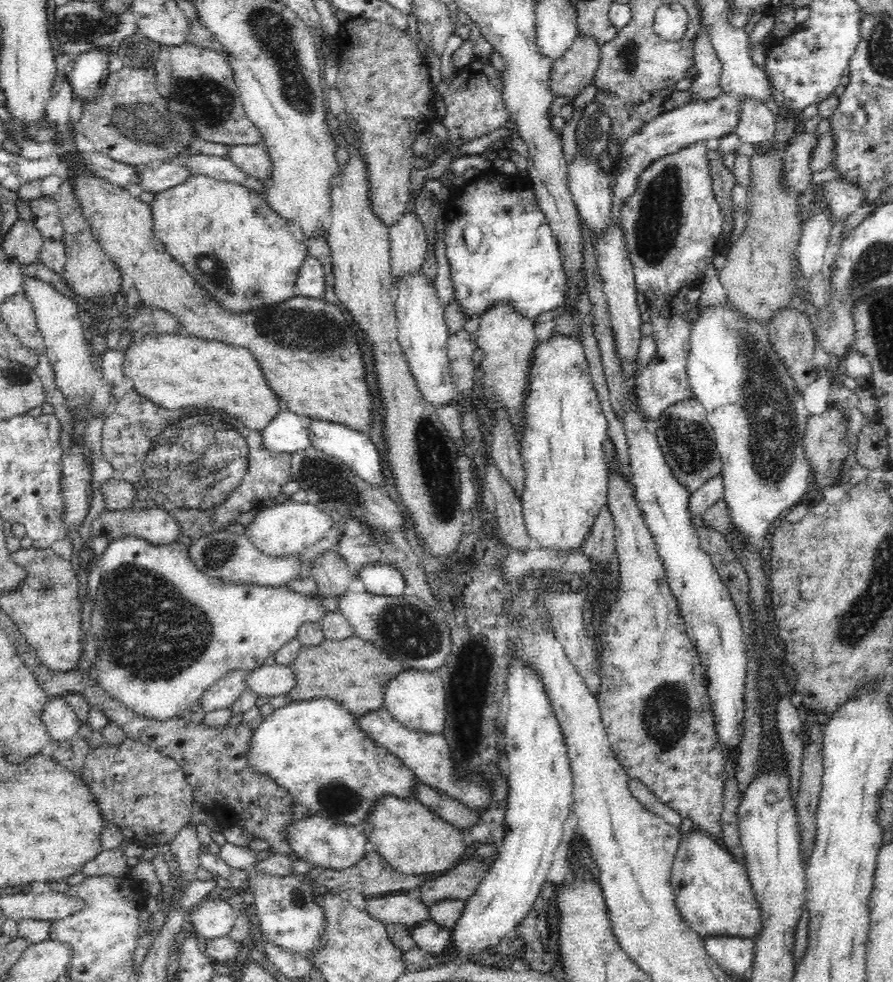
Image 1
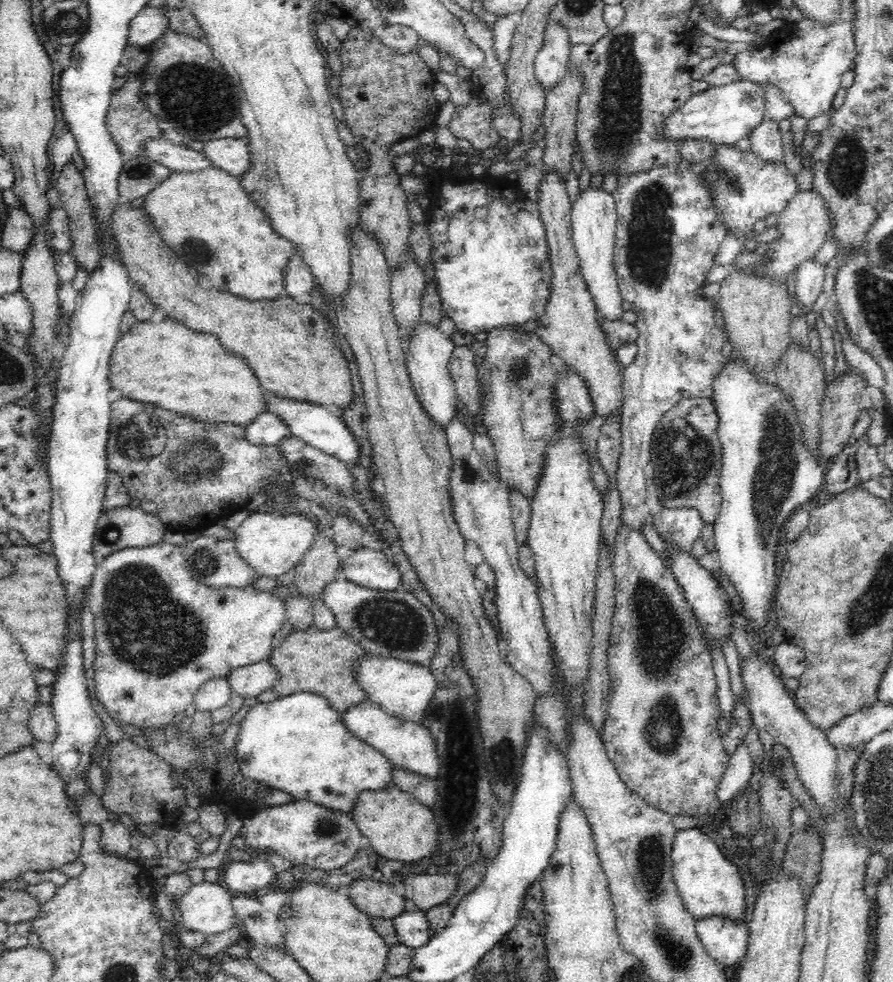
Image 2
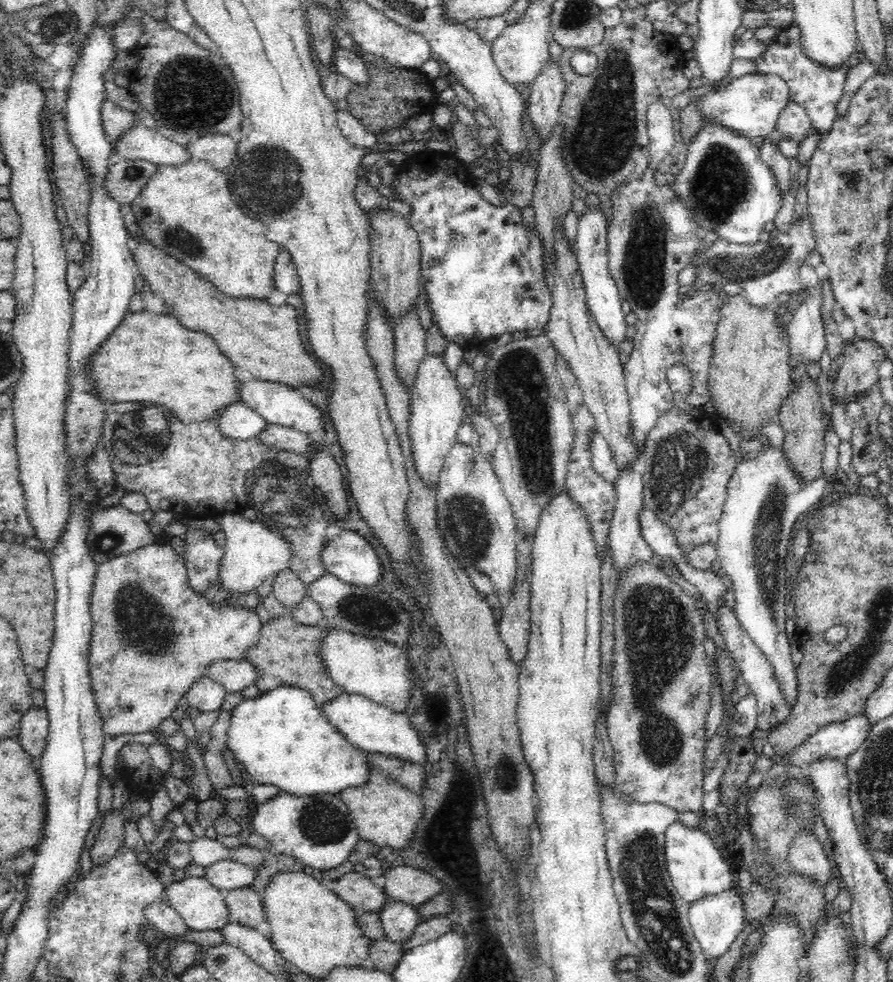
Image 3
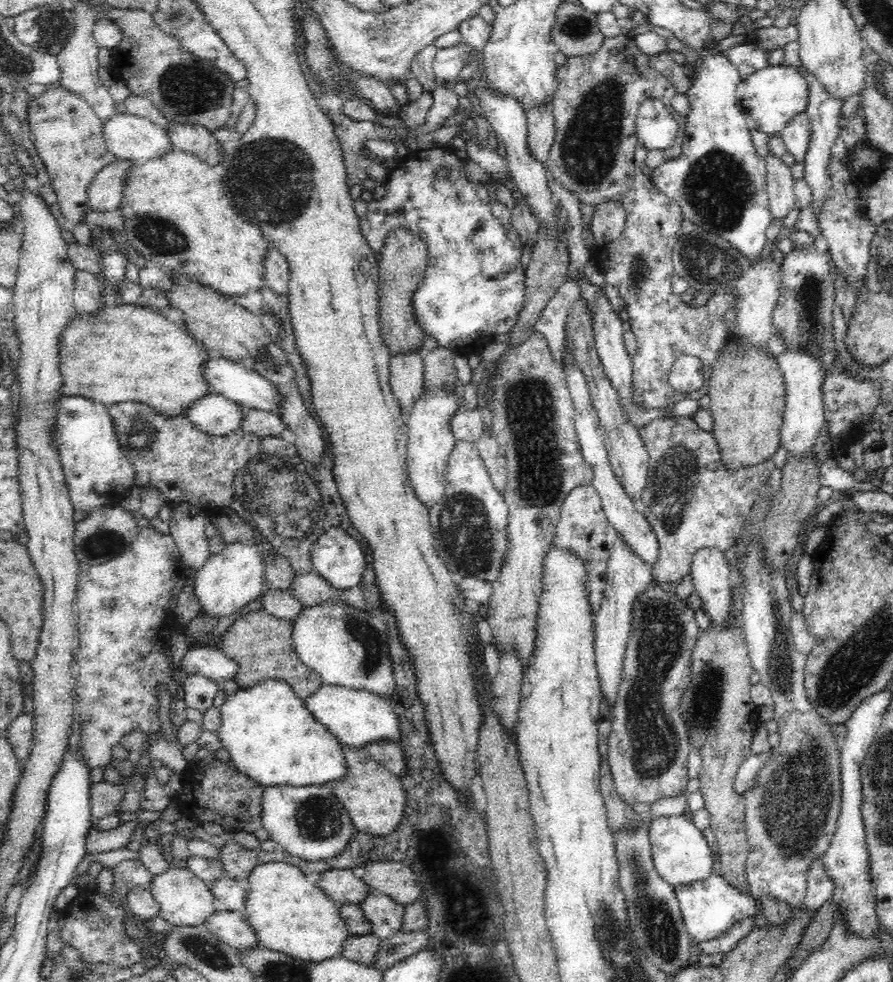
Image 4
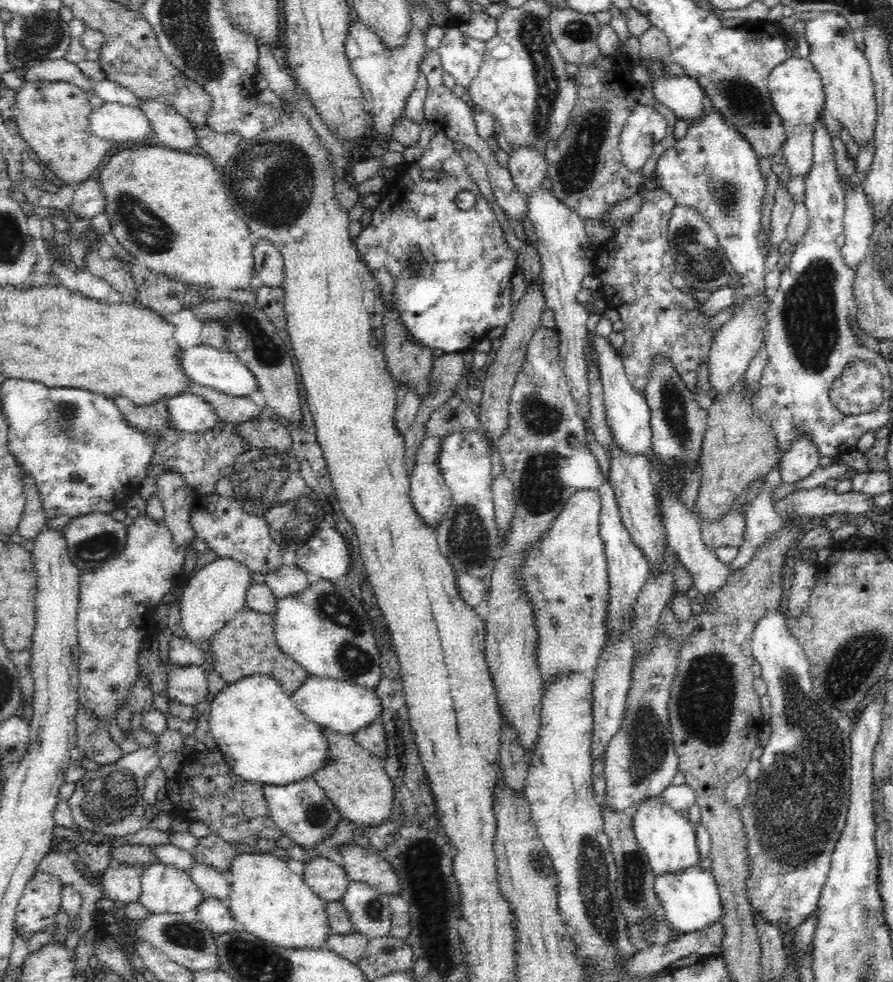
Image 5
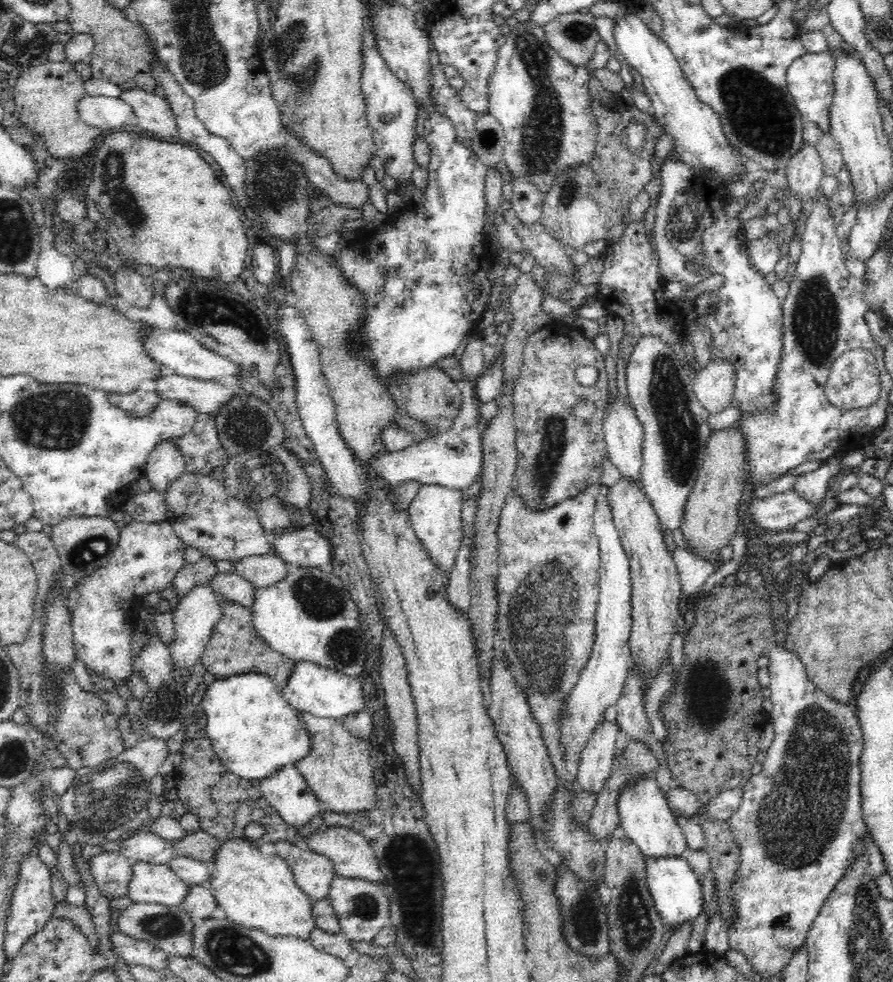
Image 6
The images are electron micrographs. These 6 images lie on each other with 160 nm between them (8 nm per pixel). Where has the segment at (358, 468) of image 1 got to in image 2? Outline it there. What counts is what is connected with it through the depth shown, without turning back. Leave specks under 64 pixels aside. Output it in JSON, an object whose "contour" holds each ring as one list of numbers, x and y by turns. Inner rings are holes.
{"contour":[[266,395,266,405,269,406,269,411,272,414,281,416,281,419,286,423,292,435,302,439,304,443,311,447,318,448,319,451,325,452,334,458,349,464,358,464,360,460,360,446,356,442,356,438,350,434,350,430,344,426,344,422,338,418,338,414,332,416,330,410,326,408,315,407,314,404,296,403,288,399,280,397,276,400,269,400,275,396]]}

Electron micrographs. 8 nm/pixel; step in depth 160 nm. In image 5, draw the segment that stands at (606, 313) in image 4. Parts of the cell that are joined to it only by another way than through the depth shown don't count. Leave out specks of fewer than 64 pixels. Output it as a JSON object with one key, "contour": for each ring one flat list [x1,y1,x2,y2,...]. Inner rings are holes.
{"contour":[[593,336,593,345,598,353,598,367,604,390,604,410,606,422,613,433,613,440,620,444,622,449,632,453,646,455,647,449,651,448,651,424,650,408,644,399,644,395,636,390,628,380,622,364,622,357,618,349,612,348,608,338]]}

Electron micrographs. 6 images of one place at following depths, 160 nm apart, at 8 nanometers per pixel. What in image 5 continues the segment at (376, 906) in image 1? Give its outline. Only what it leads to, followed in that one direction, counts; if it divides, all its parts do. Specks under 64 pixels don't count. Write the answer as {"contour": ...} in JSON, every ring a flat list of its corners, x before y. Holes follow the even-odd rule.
{"contour":[[327,857,308,860,303,876,306,885,328,903,340,901,350,882,346,871]]}

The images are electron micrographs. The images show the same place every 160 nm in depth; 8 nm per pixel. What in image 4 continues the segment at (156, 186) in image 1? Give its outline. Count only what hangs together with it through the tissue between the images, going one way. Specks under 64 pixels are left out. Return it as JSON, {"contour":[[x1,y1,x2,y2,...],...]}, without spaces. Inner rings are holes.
{"contour":[[116,160,94,176,88,190,88,203,91,211,110,212,119,208,129,175,127,172,132,165,136,165,136,162]]}

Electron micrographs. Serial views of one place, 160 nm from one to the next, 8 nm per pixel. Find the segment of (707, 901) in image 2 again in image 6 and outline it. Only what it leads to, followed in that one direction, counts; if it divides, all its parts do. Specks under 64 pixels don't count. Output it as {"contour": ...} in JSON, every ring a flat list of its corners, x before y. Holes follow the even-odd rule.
{"contour":[[644,779,620,794,618,817,619,831,640,847,647,858,678,858,684,857,688,850,688,840,680,825,680,820,668,805,667,798,652,779]]}

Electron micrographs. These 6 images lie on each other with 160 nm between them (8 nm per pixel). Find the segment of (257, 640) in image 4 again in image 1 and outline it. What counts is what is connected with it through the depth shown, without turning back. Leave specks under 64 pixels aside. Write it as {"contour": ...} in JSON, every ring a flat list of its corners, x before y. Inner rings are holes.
{"contour":[[355,634,339,641,325,638,320,645,302,647,299,652,297,659,289,664,297,676,297,684,287,694,288,700,335,700,357,717,384,707,384,688,388,682,398,674,412,670,410,665,394,660,384,649]]}

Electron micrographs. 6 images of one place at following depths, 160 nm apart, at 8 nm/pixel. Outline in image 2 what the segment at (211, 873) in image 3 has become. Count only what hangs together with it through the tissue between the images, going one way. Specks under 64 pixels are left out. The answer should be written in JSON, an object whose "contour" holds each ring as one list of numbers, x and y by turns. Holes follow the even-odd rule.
{"contour":[[260,858,248,862,231,861,220,866,220,884,223,884,232,894,239,892,254,895,254,892,264,892,276,878,276,871,265,860]]}

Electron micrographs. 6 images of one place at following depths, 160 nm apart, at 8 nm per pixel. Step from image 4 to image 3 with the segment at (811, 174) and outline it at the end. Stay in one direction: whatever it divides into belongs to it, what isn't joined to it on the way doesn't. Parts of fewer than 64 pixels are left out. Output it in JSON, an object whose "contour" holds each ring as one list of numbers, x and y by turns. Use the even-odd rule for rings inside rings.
{"contour":[[795,23,790,28,778,30,767,49,752,61,756,64,754,73,775,74,788,83,790,100,803,106,811,118,811,128,817,130,820,136,826,136,827,130,839,116,836,113,836,104,844,94,844,82,846,73,851,68,850,64,841,65,836,69,826,69,813,62,804,54,800,29]]}

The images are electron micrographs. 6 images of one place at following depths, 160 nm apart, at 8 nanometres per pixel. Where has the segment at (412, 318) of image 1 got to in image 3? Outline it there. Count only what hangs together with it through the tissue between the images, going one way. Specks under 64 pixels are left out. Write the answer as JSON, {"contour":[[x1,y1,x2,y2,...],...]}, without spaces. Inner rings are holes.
{"contour":[[423,354,415,370,414,384,410,388,412,410,408,431,412,439,414,463,424,481,438,485,443,460,456,442,457,430,464,418,465,405,462,403,464,391,459,388,456,377,450,373,443,356]]}

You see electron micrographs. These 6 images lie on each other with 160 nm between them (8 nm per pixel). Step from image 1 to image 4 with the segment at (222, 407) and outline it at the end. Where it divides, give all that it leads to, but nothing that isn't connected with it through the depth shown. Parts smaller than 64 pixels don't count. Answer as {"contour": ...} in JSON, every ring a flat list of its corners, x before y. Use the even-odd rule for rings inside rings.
{"contour":[[111,305,106,307,104,311,100,312,100,319,98,320,80,320,78,314,73,316,74,320,70,323,70,326,66,328,65,334,62,335,60,342,60,359,61,359,61,372,66,372,66,395,65,396,82,396,84,399,92,400,102,405,114,405,127,401,137,401,149,405,152,409,155,409,164,416,178,416,186,414,193,407,194,403,198,403,213,390,210,389,206,377,204,377,204,364,206,360,200,351,204,350,204,345,201,342,196,341,190,333,187,332,184,326,175,326,172,322,169,322,165,316,162,316,154,311,144,309,135,305]]}

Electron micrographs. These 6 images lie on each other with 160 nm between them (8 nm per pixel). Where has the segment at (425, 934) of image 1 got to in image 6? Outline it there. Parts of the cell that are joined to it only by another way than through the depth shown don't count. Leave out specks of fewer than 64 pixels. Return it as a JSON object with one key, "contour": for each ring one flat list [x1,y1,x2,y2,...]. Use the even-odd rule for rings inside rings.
{"contour":[[336,875,332,878,327,899,333,906,336,916,341,920,341,932,350,941,371,942,382,928,390,924,390,898,381,884]]}

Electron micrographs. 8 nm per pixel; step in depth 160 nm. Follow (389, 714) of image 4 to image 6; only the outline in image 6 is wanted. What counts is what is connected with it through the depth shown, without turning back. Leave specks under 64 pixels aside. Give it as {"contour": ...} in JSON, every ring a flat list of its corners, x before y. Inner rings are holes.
{"contour":[[295,661,289,682,281,693,290,706,320,719,342,720,346,716,366,710,360,678,326,670,326,667,317,666,314,663]]}

